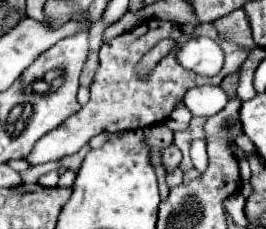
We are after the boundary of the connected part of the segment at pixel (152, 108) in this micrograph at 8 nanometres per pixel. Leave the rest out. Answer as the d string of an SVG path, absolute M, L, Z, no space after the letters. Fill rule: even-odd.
M148 18L142 24L138 24L132 32L120 34L120 36L110 38L102 44L100 66L98 66L98 72L94 76L94 84L90 86L90 102L80 112L72 114L62 126L58 126L56 130L52 130L44 138L40 138L26 160L32 166L52 162L52 160L62 160L64 156L78 152L84 144L88 144L90 138L102 134L104 130L110 134L110 132L120 132L120 130L128 130L128 128L146 128L146 126L152 126L156 122L164 122L172 114L172 110L184 100L184 94L190 88L204 86L204 84L220 84L226 76L236 74L240 70L240 66L248 58L248 54L250 54L248 48L242 48L234 42L222 40L218 36L218 30L214 28L214 24L198 24L192 34L184 34L176 22ZM194 36L214 38L222 46L222 50L226 54L226 62L224 62L224 68L218 76L214 76L214 78L198 76L198 74L178 66L178 62L174 60L174 54L166 54L160 60L160 64L154 68L154 72L148 76L148 80L136 78L136 74L134 74L136 62L148 50L152 50L160 40L170 38L170 40L174 40L176 46L180 46L188 38L194 38Z

